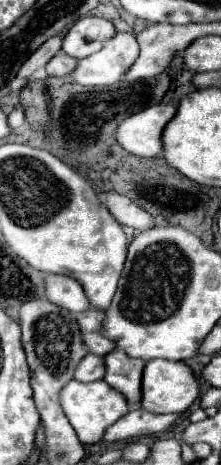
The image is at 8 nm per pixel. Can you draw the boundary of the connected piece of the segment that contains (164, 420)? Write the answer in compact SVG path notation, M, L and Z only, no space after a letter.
M135 408L127 412L123 418L119 418L113 426L107 428L103 440L105 442L119 442L119 440L131 440L141 436L151 436L167 430L175 422L175 414L151 414L141 408Z

